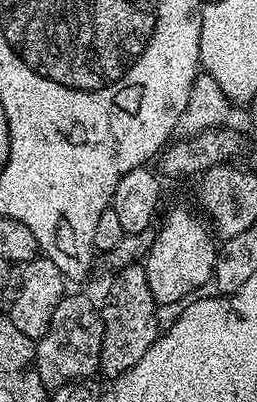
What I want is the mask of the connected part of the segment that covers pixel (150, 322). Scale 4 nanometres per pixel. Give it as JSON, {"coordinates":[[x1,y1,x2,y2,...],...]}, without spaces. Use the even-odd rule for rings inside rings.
{"coordinates":[[133,263,115,270,112,282,108,285,108,294,102,301,104,334,102,335,102,353,100,355,99,372,105,373,108,379,121,377,148,348,155,343,161,329,156,318,157,303,150,287,146,283,146,271,143,264]]}

